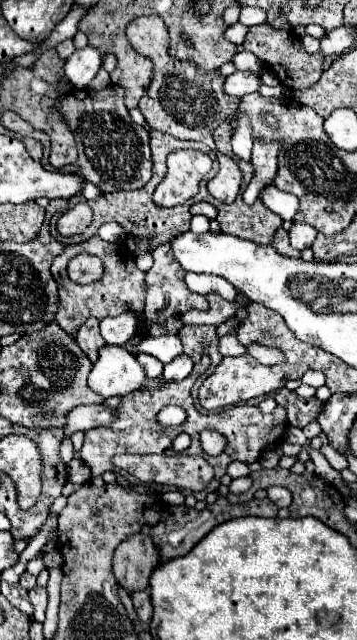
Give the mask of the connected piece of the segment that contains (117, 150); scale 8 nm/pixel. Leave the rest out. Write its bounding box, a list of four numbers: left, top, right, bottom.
[57,85,153,193]

